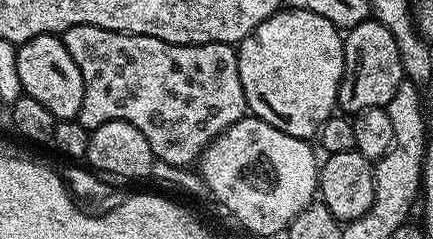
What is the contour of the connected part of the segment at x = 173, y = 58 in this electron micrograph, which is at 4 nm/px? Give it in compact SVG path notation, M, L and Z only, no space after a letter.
M75 26L65 30L62 37L66 52L70 52L74 64L78 64L78 72L82 72L84 91L78 121L89 132L114 120L134 124L146 136L155 160L191 167L219 134L249 113L246 92L242 92L242 76L238 76L237 47L231 42L179 46L154 36L123 34L97 26Z

